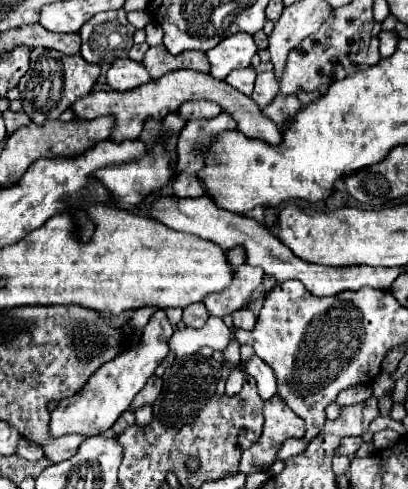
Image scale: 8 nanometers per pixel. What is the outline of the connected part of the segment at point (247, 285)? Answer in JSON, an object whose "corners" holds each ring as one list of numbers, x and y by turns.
{"corners":[[239,265,233,269,233,273,235,273,235,279,227,289,223,289,219,293,211,293,203,299,209,315,225,317,237,309,247,307,253,291,263,281,263,269,259,269,259,267]]}

